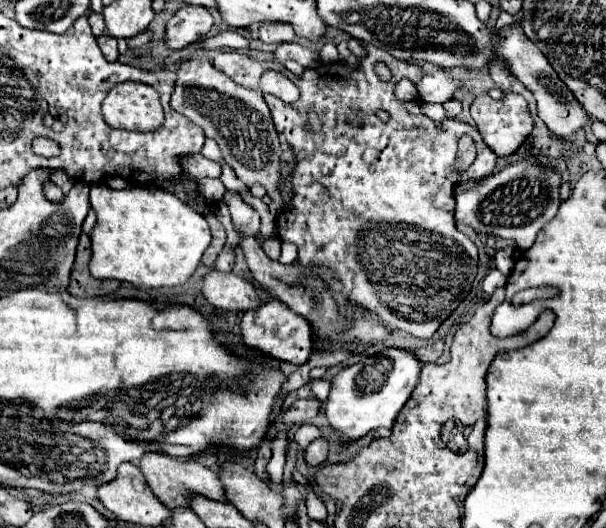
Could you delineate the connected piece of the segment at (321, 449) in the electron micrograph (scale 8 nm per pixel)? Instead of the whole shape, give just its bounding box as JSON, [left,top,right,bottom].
[305,439,329,467]

